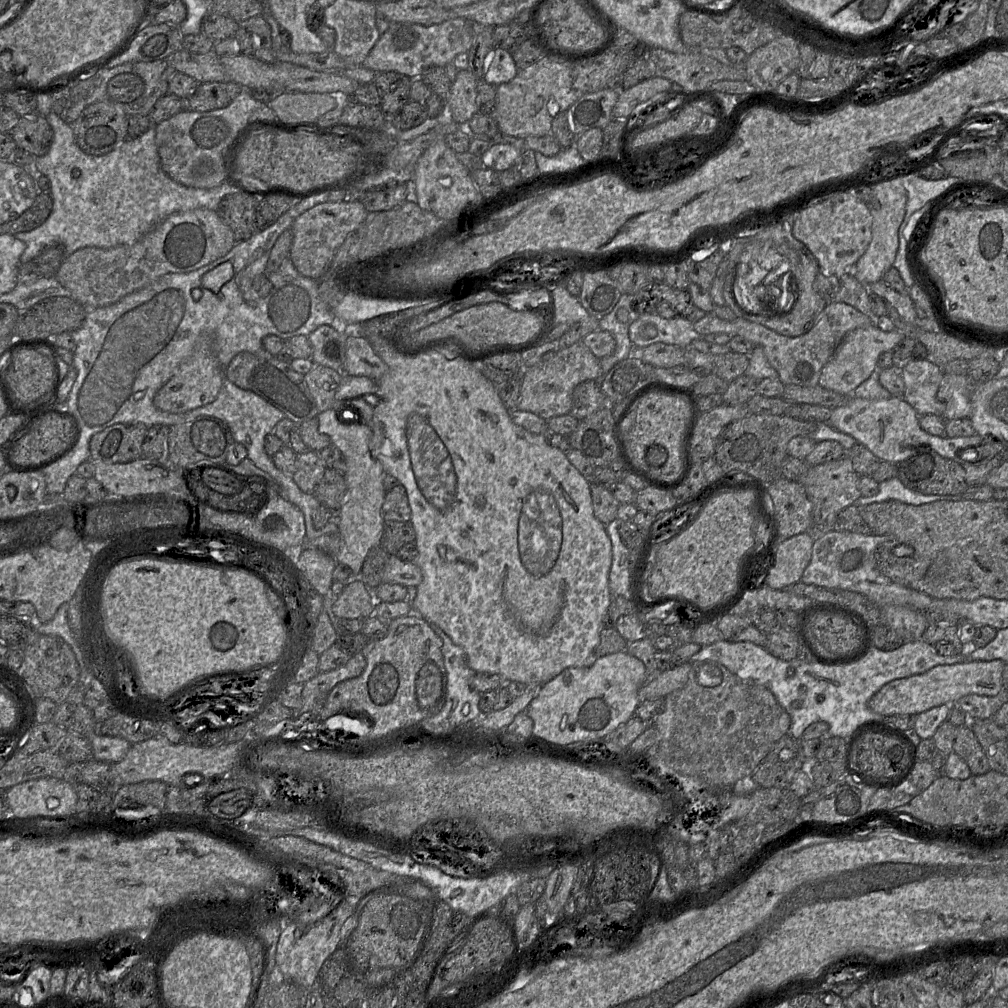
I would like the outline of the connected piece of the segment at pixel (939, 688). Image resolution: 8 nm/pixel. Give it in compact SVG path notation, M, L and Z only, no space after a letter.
M999 659L991 661L966 660L952 665L938 665L925 673L888 682L871 697L868 706L872 711L883 716L918 715L933 707L952 704L969 694L996 696L1003 689L1002 672L1005 665L1005 662Z

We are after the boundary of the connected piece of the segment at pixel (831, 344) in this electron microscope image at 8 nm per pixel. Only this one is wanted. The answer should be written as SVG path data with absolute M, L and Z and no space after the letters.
M834 302L825 306L815 325L807 333L796 337L781 335L743 317L737 317L733 321L722 320L712 312L694 321L693 327L700 336L715 333L741 336L754 346L760 346L763 349L769 364L777 371L778 378L784 385L813 387L819 384L822 368L833 356L846 334L856 328L873 324L873 320L872 316L862 313L847 303Z

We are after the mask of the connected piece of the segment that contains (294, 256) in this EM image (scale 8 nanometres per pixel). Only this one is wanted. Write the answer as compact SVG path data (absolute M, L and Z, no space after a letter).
M334 201L315 205L298 216L292 226L290 259L303 276L320 279L329 269L333 257L348 234L366 219L368 211L360 201Z

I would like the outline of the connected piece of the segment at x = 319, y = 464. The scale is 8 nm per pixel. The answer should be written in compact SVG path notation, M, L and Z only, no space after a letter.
M307 450L297 455L296 471L292 478L305 493L313 493L326 470L318 452Z

